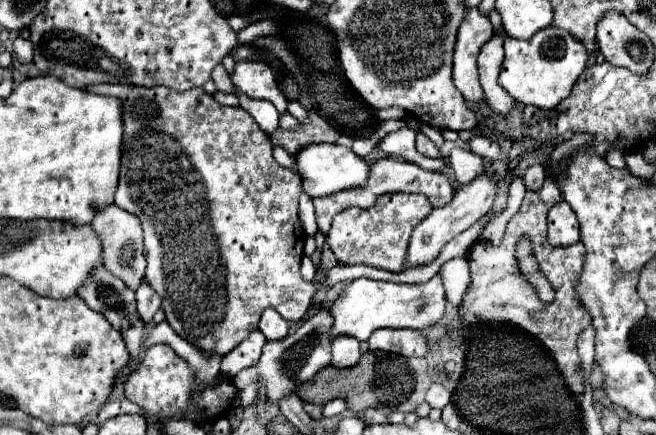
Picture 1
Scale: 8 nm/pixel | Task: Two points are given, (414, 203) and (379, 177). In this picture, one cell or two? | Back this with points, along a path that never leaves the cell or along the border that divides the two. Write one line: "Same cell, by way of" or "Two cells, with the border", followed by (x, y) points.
Two cells, with the border (326, 234), (329, 232), (336, 214), (351, 207), (371, 208), (385, 195), (395, 193), (421, 194), (428, 198), (433, 208)

